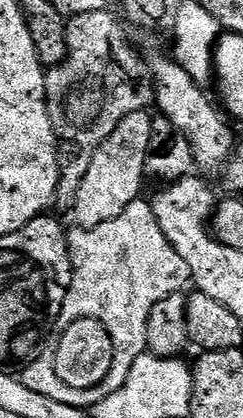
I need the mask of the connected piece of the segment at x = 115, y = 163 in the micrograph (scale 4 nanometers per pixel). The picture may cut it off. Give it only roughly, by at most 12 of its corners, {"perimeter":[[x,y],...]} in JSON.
{"perimeter":[[124,117],[75,198],[94,229],[142,196],[153,117]]}

